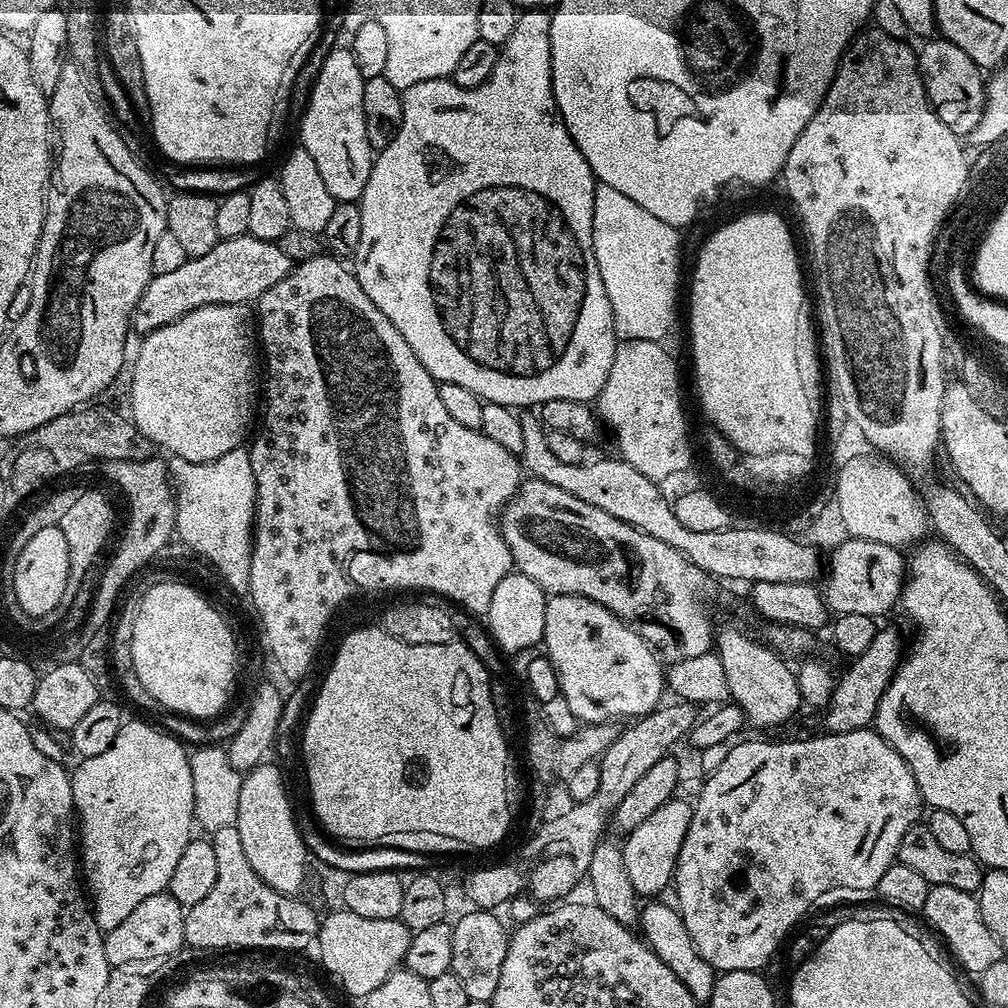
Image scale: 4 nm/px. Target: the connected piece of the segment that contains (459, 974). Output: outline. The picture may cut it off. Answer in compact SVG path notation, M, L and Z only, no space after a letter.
M471 910L460 921L452 924L452 945L450 946L451 971L462 982L469 1000L491 1001L494 990L498 990L498 977L502 974L502 962L506 962L506 950L510 939L509 929L504 929L502 921L492 910Z

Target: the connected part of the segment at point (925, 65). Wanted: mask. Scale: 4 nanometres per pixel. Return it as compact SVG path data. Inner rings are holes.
M943 38L929 39L924 49L919 49L920 77L933 110L950 126L950 130L961 138L975 133L976 123L984 113L985 77L982 69L971 60L966 51L960 50L952 41Z

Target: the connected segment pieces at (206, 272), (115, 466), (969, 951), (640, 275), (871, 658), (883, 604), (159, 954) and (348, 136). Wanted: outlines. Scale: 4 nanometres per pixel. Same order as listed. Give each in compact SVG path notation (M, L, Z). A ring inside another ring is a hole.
M249 235L229 240L220 239L214 250L210 250L210 254L189 258L171 274L153 276L146 290L142 290L142 298L138 298L136 309L132 311L131 327L135 331L137 328L140 334L147 334L202 306L251 305L259 301L260 296L270 290L270 286L282 282L282 278L286 278L286 274L290 274L293 267L293 260L282 254L278 244L271 240Z
M156 459L107 461L106 468L108 468L109 478L113 480L112 484L117 488L123 488L124 492L128 492L128 496L132 496L132 528L128 528L128 537L122 538L115 545L116 557L109 562L108 569L105 570L104 577L100 580L100 585L98 583L95 585L96 604L114 603L115 605L121 599L120 591L123 590L124 583L139 568L147 569L152 564L151 560L171 540L174 540L176 530L174 485L170 479L169 465Z
M933 884L926 894L922 916L923 919L928 919L929 926L948 943L953 958L966 971L979 974L1002 959L1000 939L993 934L990 926L986 926L980 913L980 901L973 893L954 890L954 886Z
M597 183L592 245L620 340L660 342L671 330L676 320L676 287L680 284L680 235L614 186Z
M881 627L874 642L867 650L851 661L852 664L835 681L828 707L823 709L825 729L828 732L849 732L867 728L876 719L876 707L882 698L884 688L896 674L896 668L902 659L900 636L892 628Z
M846 539L835 545L823 573L824 603L836 614L866 614L881 618L899 605L906 579L906 556L894 546L869 540Z
M167 890L146 898L130 914L114 926L114 930L104 933L104 949L109 965L140 966L143 960L160 962L172 956L184 943L184 917L186 910Z
M351 47L334 49L320 64L320 73L317 74L316 81L312 84L312 93L308 96L304 121L300 124L299 143L308 151L310 158L314 158L314 166L318 166L318 175L326 185L326 190L330 190L330 194L338 202L359 201L372 173L374 153L366 138L366 118L362 114L364 81Z

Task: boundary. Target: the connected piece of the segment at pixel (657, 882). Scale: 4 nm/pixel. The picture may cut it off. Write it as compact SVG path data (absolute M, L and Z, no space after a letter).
M679 798L666 801L650 818L646 818L630 835L623 837L622 851L626 874L630 878L630 886L634 886L637 897L656 898L664 887L670 884L670 866L678 862L678 854L682 850L682 842L686 838L686 830L690 826L693 805Z

